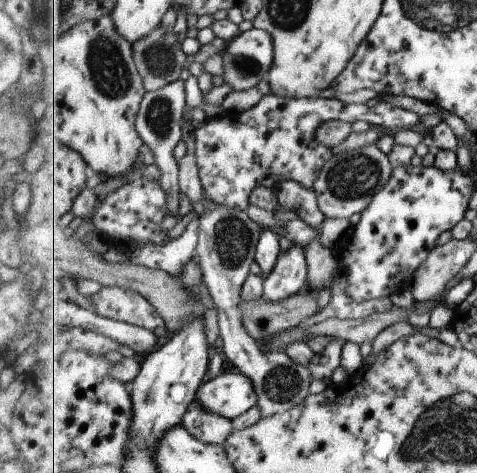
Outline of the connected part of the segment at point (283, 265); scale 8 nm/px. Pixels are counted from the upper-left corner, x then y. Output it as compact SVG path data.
M293 242L289 250L281 252L273 272L265 279L264 296L271 302L281 302L308 287L308 278L306 251Z

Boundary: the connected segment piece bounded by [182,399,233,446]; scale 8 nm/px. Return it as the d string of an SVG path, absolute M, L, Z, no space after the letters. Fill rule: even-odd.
M197 399L187 410L182 425L187 429L187 432L194 434L205 444L215 444L215 446L223 446L227 442L227 438L233 434L233 424L229 418L207 412L197 402Z

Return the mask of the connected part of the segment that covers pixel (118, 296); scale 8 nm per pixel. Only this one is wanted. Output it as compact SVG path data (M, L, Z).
M102 287L90 297L97 308L95 314L103 318L128 322L147 330L166 326L165 320L151 301L147 300L146 296L141 296L139 292L119 287Z

